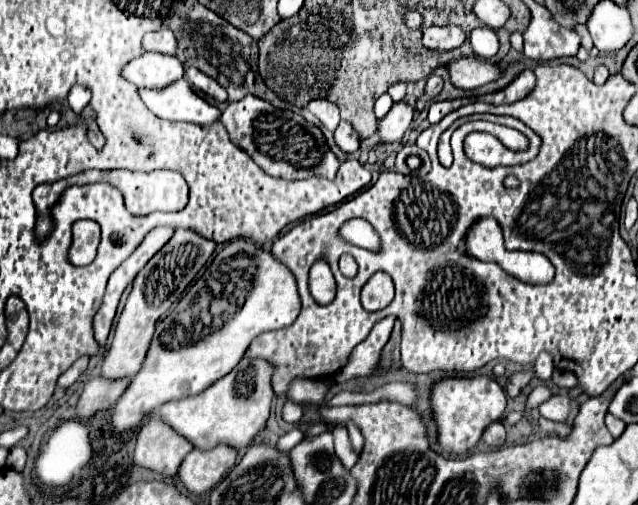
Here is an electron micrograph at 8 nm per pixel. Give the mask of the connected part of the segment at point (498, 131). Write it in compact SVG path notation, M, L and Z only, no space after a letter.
M488 123L488 125L490 125L490 127L486 127L484 131L492 133L494 137L498 137L504 147L508 147L508 149L512 149L512 151L520 151L520 149L528 147L528 139L526 139L520 131L514 131L514 129L502 127L502 125L494 125L494 123Z

